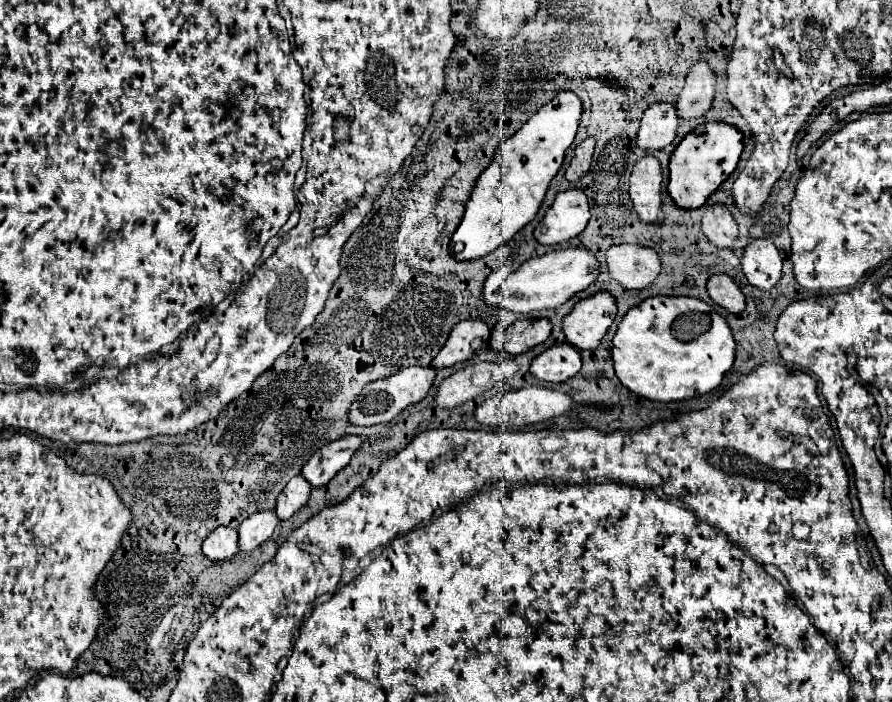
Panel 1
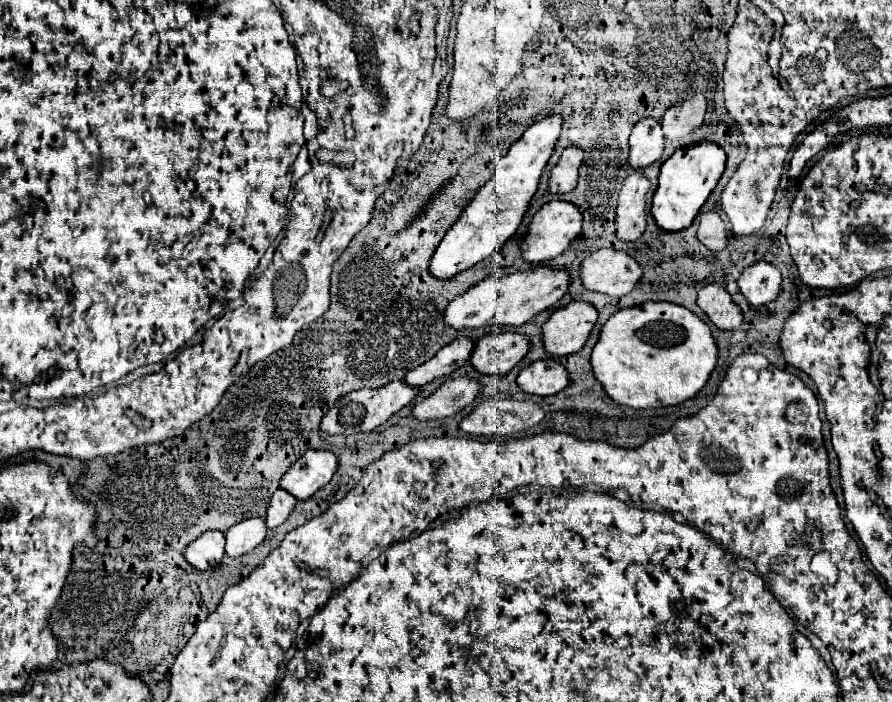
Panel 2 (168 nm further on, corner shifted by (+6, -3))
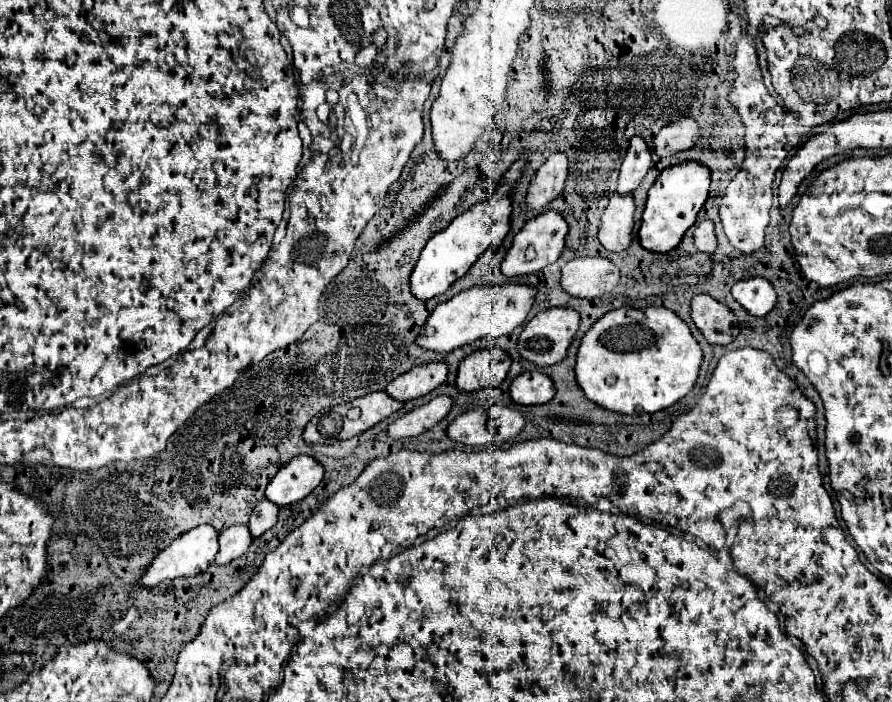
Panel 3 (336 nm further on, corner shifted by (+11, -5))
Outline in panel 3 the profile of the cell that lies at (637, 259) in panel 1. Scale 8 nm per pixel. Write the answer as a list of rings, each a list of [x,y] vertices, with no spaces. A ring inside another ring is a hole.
[[[580,257],[562,267],[562,289],[574,297],[594,299],[610,293],[620,281],[620,269],[606,257]]]

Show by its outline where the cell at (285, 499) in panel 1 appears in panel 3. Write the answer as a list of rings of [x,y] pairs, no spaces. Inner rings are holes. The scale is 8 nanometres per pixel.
[[[262,499],[252,509],[252,515],[250,515],[250,533],[252,533],[252,537],[260,537],[262,533],[266,533],[278,521],[278,511],[280,511],[278,505],[274,505],[268,499]]]

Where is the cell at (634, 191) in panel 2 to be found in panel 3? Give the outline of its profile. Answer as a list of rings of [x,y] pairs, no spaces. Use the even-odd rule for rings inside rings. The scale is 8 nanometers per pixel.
[[[610,195],[610,203],[602,213],[602,225],[598,241],[608,251],[624,251],[632,241],[634,229],[634,197],[632,195]]]

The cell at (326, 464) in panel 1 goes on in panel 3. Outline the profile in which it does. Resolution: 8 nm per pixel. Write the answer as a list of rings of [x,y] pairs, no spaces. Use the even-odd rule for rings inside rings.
[[[310,455],[290,459],[266,487],[266,497],[276,505],[292,505],[308,497],[322,481],[324,467]]]

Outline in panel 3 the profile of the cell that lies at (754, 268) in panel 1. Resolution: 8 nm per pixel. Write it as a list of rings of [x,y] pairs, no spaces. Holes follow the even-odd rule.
[[[748,277],[732,287],[732,297],[750,313],[750,315],[766,315],[772,311],[776,303],[774,287],[764,277]]]

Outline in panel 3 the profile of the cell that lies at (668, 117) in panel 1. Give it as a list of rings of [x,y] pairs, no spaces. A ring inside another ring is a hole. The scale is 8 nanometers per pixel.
[[[632,137],[626,157],[620,167],[620,177],[618,177],[618,189],[616,193],[634,193],[634,189],[640,185],[648,169],[652,167],[652,151],[646,145],[642,137]]]

